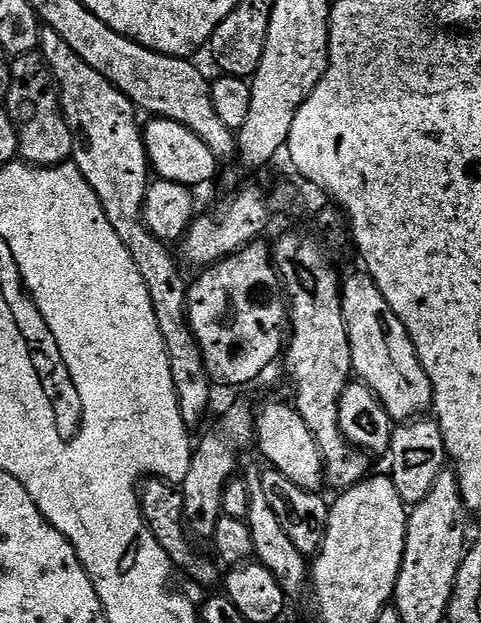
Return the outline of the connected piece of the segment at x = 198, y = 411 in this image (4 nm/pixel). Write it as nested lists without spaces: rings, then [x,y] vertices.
[[[47,28],[41,29],[38,53],[52,74],[52,81],[60,100],[60,113],[68,121],[72,133],[71,161],[76,163],[86,184],[90,184],[90,188],[96,193],[100,206],[106,212],[106,220],[110,220],[110,228],[118,232],[118,240],[126,244],[134,264],[138,264],[138,272],[142,272],[142,280],[150,292],[150,304],[154,304],[154,316],[158,316],[158,328],[162,331],[162,340],[166,344],[166,356],[170,360],[170,372],[174,376],[174,388],[182,420],[189,428],[196,428],[212,402],[214,383],[208,377],[208,369],[202,360],[202,350],[198,348],[198,342],[188,323],[189,283],[184,282],[183,276],[180,275],[181,263],[178,258],[176,263],[175,256],[168,251],[171,250],[169,243],[158,241],[144,223],[144,197],[150,185],[150,177],[148,178],[150,163],[144,147],[141,123],[139,121],[136,123],[138,111],[119,88],[110,84],[110,80],[106,80],[106,76],[94,72],[94,68],[90,68],[86,60],[76,55],[74,48],[70,48],[70,44],[66,44],[66,40],[58,36],[58,32]]]

